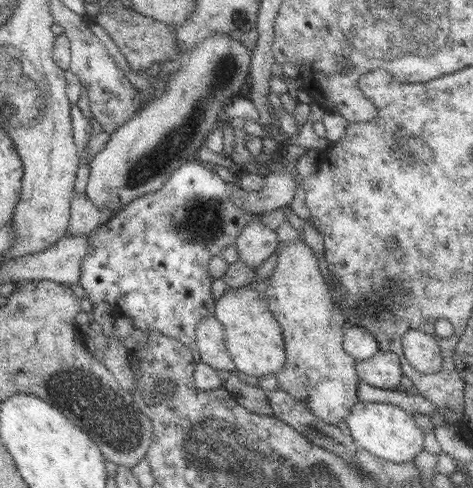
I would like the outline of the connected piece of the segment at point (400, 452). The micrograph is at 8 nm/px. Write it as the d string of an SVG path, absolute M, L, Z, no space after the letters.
M358 401L344 420L358 446L390 463L414 461L417 455L424 451L425 433L420 430L414 416L399 406Z

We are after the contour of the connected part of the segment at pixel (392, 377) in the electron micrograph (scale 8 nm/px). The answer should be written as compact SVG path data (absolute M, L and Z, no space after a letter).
M379 349L366 360L355 361L357 375L361 381L383 389L401 388L403 374L399 356L395 352Z

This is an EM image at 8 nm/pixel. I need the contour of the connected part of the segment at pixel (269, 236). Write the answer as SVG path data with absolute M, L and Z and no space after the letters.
M248 221L235 245L239 253L238 260L256 268L262 266L271 254L278 252L278 246L277 231L259 221Z

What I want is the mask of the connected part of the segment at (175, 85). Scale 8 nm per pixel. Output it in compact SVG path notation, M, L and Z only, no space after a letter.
M216 33L208 37L186 54L182 61L184 67L168 76L167 87L146 99L140 111L111 134L102 151L89 164L91 169L85 194L96 208L121 209L131 200L161 189L181 164L198 158L197 152L206 144L207 136L217 128L218 122L228 119L224 115L224 108L230 106L248 88L251 50L228 35Z

